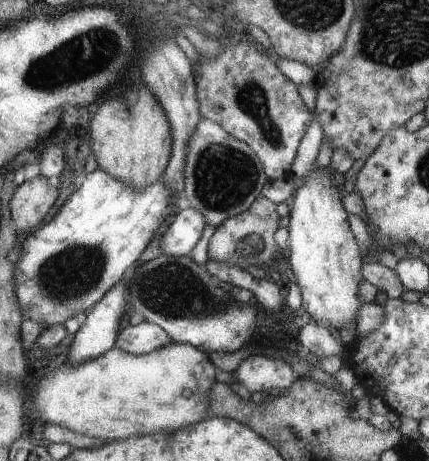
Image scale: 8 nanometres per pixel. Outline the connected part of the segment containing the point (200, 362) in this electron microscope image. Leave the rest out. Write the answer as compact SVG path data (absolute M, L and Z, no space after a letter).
M173 342L167 347L136 356L124 352L115 346L103 355L88 359L80 364L65 361L61 366L55 364L55 371L45 373L37 383L33 399L27 402L28 427L35 423L47 422L70 429L78 434L102 439L103 442L126 440L127 438L153 435L155 433L175 433L187 425L207 420L210 409L211 394L218 385L219 369L210 360L210 356L198 347L188 343Z

